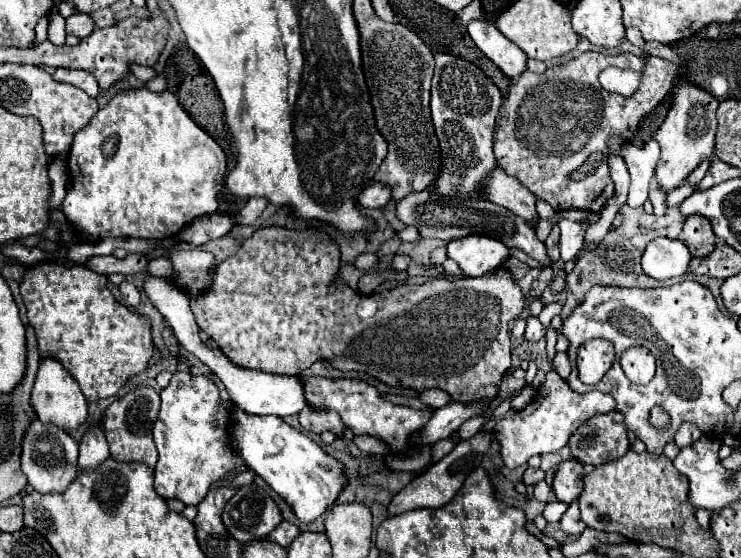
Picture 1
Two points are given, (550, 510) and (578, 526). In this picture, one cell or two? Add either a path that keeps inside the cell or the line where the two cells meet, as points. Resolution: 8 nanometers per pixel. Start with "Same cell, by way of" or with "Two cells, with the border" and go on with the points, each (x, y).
Two cells, with the border (558, 523), (561, 520), (563, 513), (565, 513), (565, 511), (568, 509), (568, 504)

